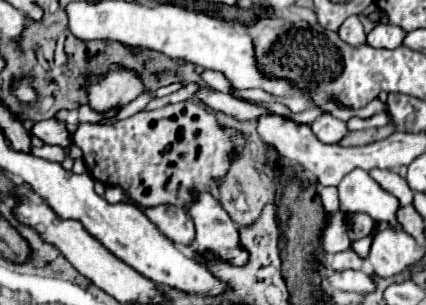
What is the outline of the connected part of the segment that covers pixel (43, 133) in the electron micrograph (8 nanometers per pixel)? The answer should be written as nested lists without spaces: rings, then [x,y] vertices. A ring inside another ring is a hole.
[[[48,119],[48,121],[34,123],[34,127],[30,129],[30,135],[42,139],[44,143],[60,145],[60,147],[68,147],[72,143],[66,127],[62,123],[58,123],[56,119]]]

